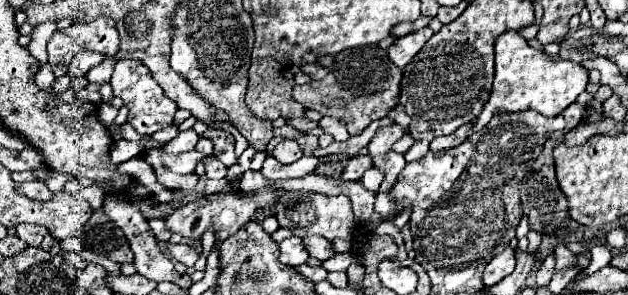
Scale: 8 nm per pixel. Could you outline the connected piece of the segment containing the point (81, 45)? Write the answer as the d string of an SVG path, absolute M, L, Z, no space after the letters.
M99 17L91 23L77 21L67 29L55 31L47 43L49 65L53 67L55 77L65 75L71 59L87 49L97 51L105 57L111 57L119 51L119 35L113 19Z

